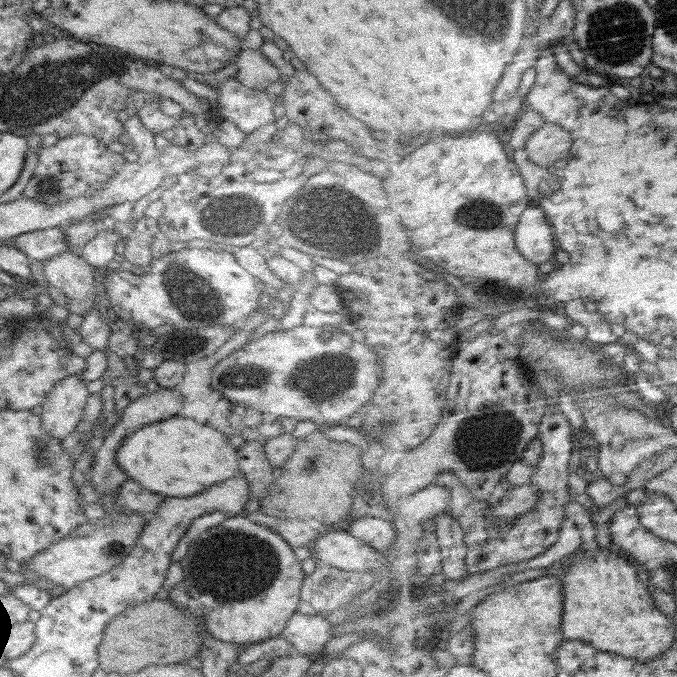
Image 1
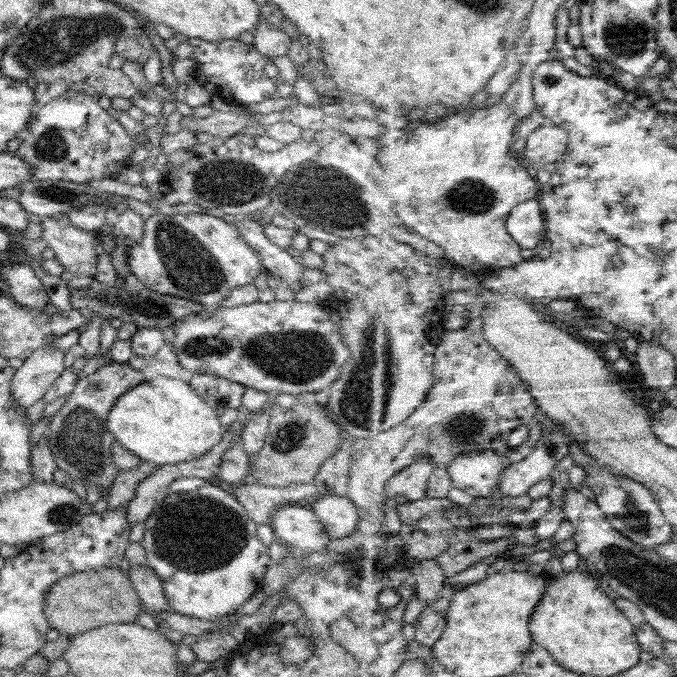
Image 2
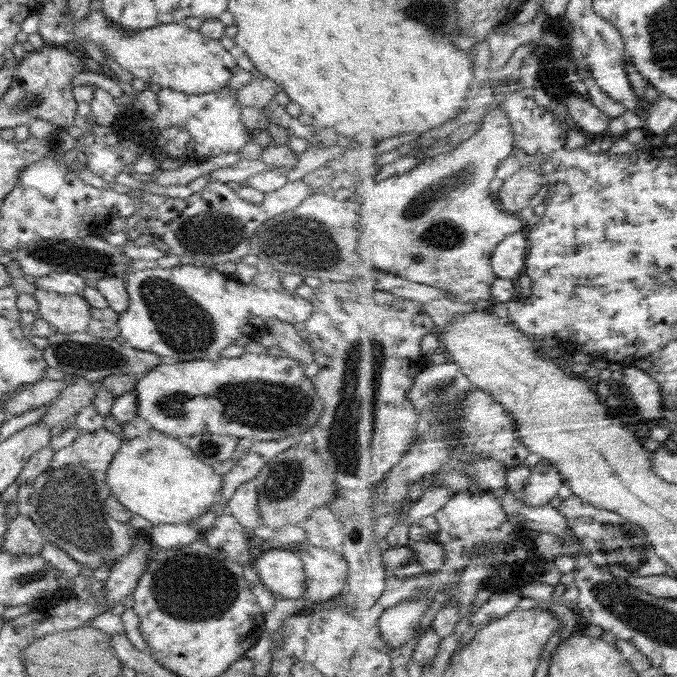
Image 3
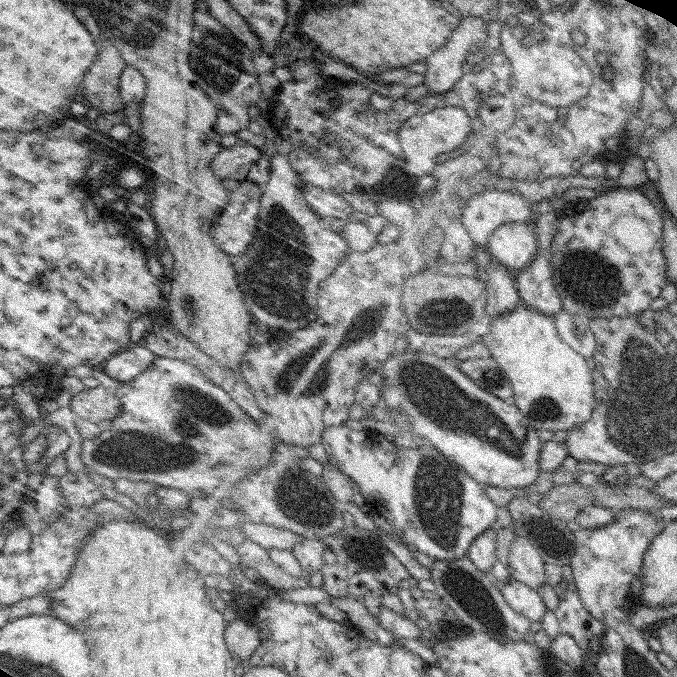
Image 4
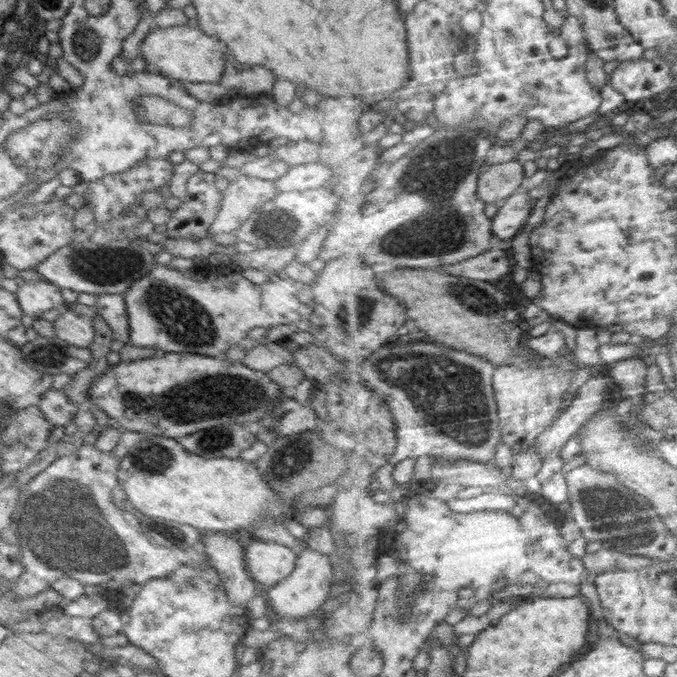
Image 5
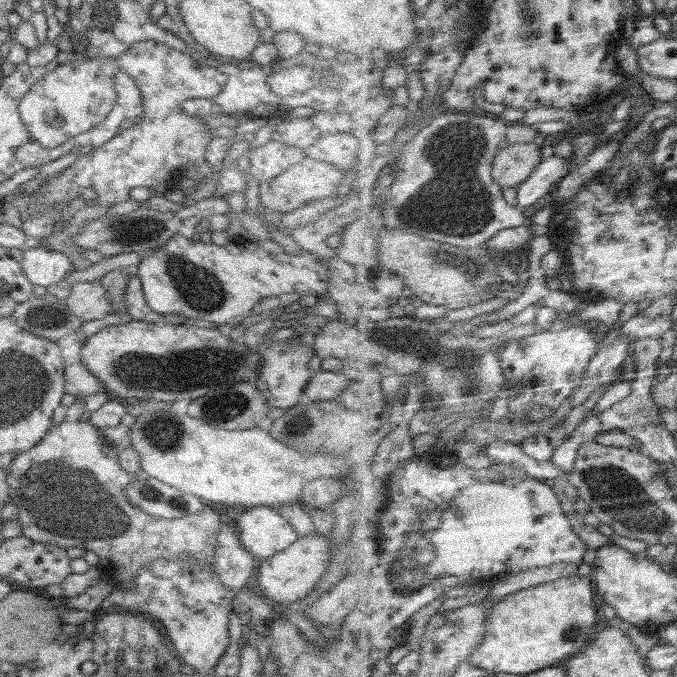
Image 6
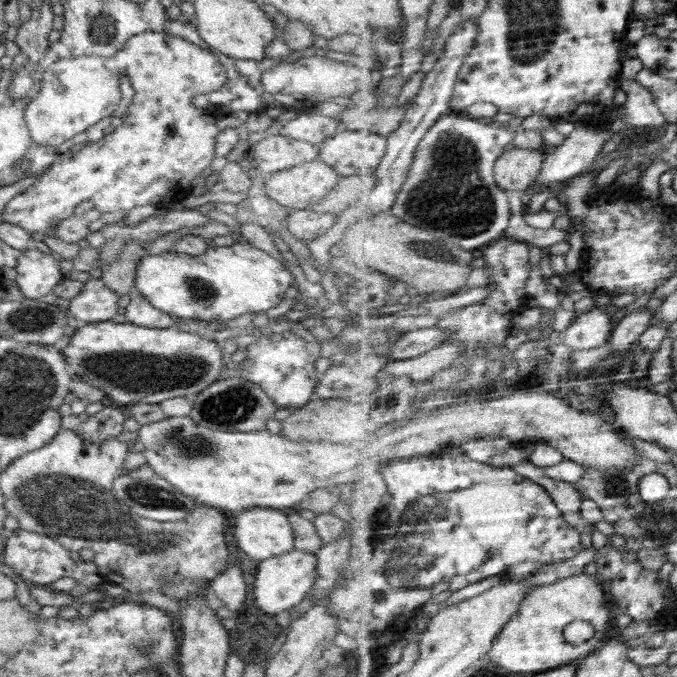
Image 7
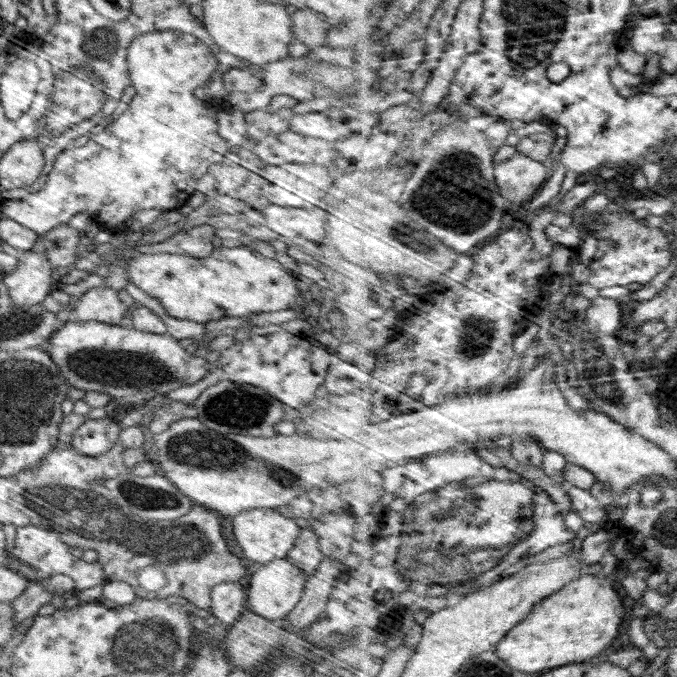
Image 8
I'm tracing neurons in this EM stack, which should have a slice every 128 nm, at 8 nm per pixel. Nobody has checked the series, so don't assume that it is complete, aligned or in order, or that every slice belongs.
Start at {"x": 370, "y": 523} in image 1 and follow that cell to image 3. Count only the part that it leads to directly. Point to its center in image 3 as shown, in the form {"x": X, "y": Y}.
{"x": 327, "y": 573}

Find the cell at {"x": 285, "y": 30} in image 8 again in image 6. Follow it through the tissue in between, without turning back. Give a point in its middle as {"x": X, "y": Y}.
{"x": 223, "y": 22}

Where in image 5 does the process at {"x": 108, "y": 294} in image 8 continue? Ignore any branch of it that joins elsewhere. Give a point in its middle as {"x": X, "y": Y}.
{"x": 70, "y": 326}

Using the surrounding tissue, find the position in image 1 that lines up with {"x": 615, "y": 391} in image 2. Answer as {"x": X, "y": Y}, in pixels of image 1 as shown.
{"x": 637, "y": 390}

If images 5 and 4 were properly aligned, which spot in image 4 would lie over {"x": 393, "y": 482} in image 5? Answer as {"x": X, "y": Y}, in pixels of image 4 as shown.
{"x": 371, "y": 232}

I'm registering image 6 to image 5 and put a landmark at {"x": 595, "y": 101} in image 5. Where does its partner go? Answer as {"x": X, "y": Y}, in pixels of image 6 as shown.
{"x": 612, "y": 82}

